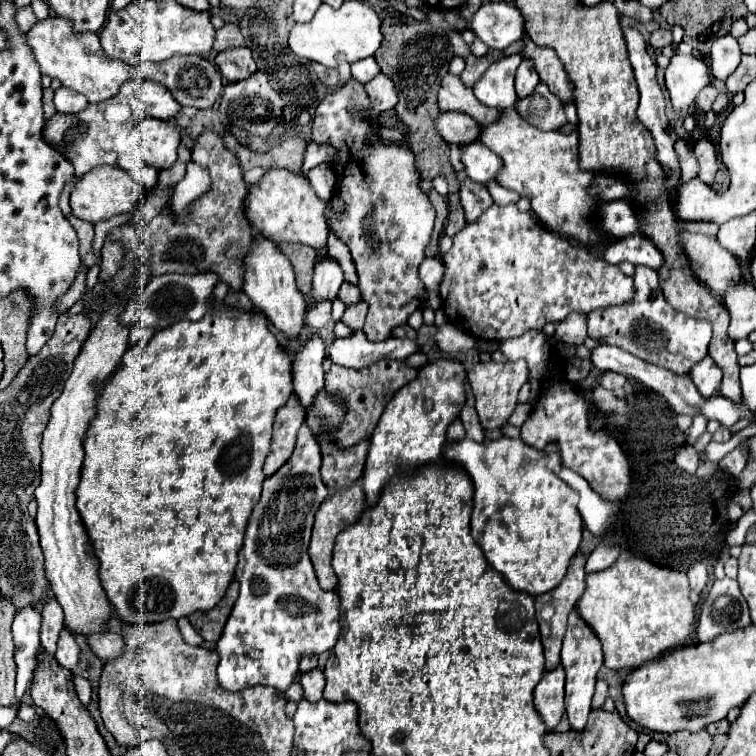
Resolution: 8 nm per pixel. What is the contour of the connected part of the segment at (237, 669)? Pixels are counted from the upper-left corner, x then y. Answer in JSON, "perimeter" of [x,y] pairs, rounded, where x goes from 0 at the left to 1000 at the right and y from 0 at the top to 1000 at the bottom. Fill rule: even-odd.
{"perimeter":[[[405,561],[394,571],[392,593],[384,608],[362,624],[357,632],[349,635],[347,659],[336,669],[323,720],[315,730],[315,749],[312,749],[312,767],[317,770],[317,788],[307,804],[307,812],[294,833],[294,841],[286,852],[286,862],[291,868],[288,878],[288,902],[299,915],[317,915],[323,910],[333,910],[339,905],[362,907],[370,915],[378,915],[394,894],[397,870],[405,865],[426,865],[439,860],[450,841],[450,791],[442,780],[429,783],[418,767],[410,735],[407,735],[407,717],[413,704],[415,680],[423,672],[426,661],[434,656],[434,646],[423,635],[423,598],[415,574],[405,566]],[[381,672],[386,672],[386,683],[381,683]]]}

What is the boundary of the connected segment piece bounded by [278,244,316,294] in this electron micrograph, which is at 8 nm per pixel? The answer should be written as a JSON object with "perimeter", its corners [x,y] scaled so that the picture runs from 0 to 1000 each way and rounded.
{"perimeter":[[[368,323],[368,328],[389,352],[394,384],[399,389],[407,389],[413,384],[413,357],[418,349],[418,331],[405,328],[402,323]]]}

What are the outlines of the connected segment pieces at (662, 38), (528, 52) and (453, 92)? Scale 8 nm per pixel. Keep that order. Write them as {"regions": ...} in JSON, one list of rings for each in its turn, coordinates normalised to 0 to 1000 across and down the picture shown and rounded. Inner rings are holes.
{"regions":[[[[868,40],[860,48],[860,61],[862,63],[881,63],[889,61],[889,42],[886,40]]],[[[696,48],[693,53],[693,74],[701,74],[709,82],[709,95],[714,98],[714,106],[725,111],[728,122],[733,127],[738,127],[743,132],[743,138],[759,135],[759,111],[751,106],[743,82],[738,79],[738,74],[725,66],[725,63],[714,63],[709,61],[704,53],[698,53]]],[[[590,98],[585,106],[585,119],[579,122],[579,138],[585,148],[611,148],[632,159],[638,167],[651,164],[661,156],[659,146],[643,143],[632,130],[627,127],[624,116],[619,116],[608,101]]]]}

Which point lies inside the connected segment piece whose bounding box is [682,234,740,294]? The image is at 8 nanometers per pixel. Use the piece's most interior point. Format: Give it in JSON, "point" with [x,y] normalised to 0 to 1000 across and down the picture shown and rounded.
{"point":[943,351]}

